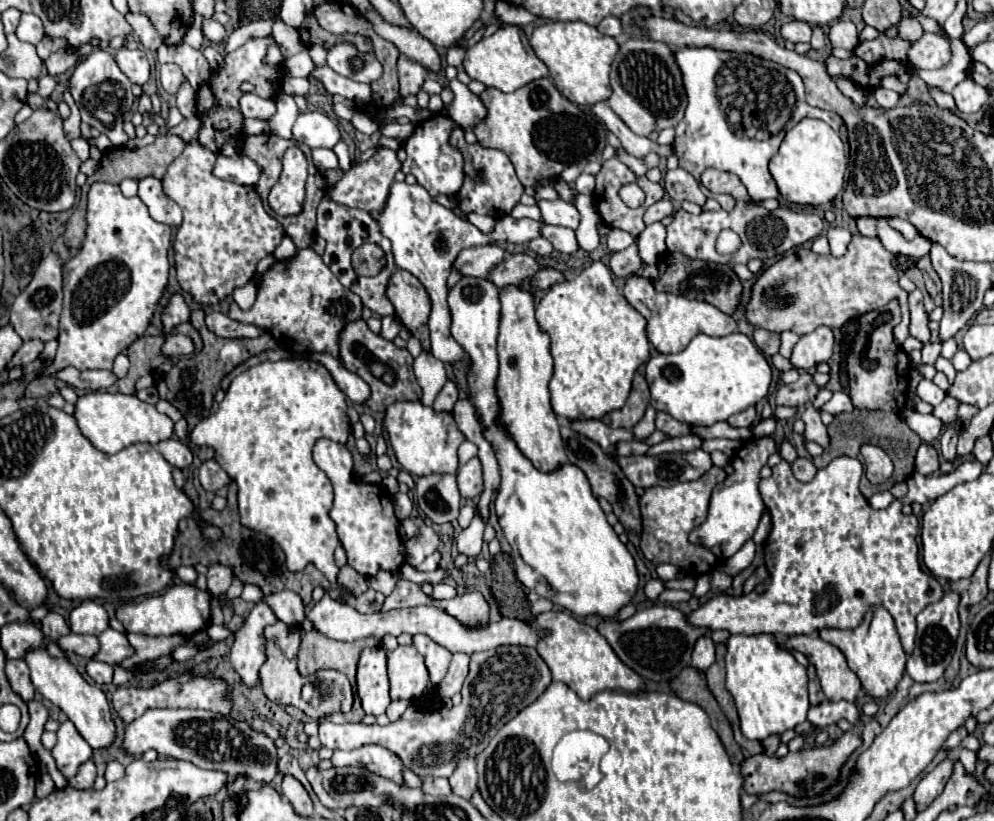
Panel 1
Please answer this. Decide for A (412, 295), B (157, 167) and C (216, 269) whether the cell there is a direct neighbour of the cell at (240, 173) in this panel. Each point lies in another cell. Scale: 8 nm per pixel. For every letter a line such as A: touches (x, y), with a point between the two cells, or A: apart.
A: apart
B: apart
C: touches (227, 179)

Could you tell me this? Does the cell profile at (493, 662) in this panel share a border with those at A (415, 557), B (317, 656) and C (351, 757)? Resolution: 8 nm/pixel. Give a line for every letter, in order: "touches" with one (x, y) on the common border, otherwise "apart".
A: apart
B: touches (354, 722)
C: touches (375, 744)

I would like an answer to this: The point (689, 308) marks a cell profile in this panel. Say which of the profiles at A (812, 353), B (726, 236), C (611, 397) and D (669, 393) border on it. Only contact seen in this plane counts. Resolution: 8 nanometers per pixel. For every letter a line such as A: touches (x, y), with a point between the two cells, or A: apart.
A: apart
B: apart
C: touches (641, 316)
D: touches (692, 338)

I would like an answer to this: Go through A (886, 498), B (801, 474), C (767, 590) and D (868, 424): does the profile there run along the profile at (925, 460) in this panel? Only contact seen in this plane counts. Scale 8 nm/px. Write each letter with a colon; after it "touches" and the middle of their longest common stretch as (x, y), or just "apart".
A: apart
B: apart
C: touches (924, 474)
D: touches (915, 456)

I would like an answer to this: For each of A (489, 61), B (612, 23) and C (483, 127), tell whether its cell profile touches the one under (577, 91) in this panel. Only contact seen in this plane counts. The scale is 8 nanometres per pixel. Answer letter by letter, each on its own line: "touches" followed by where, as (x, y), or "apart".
A: touches (537, 57)
B: touches (605, 34)
C: touches (565, 96)

